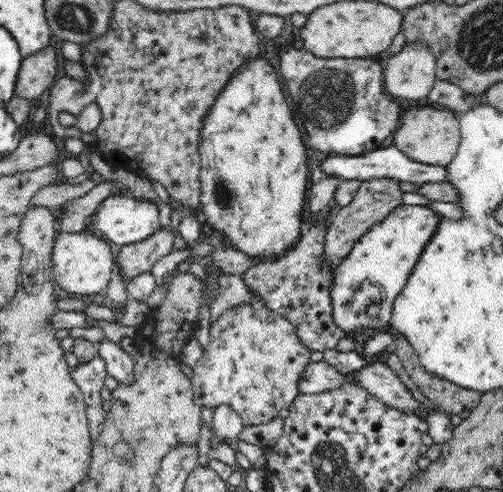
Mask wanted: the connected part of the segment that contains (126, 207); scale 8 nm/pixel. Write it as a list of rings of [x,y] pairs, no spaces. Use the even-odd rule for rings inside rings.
[[[131,195],[108,196],[97,208],[94,218],[95,229],[98,233],[111,240],[117,246],[143,242],[161,228],[159,225],[159,212],[157,206],[149,201],[137,201]]]

